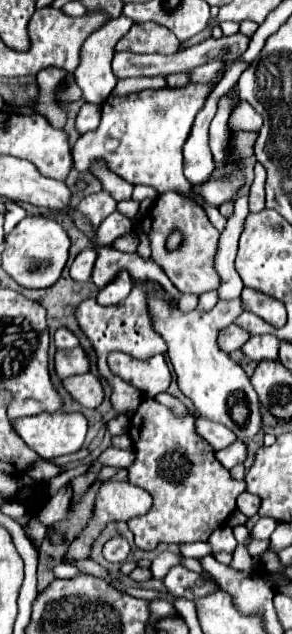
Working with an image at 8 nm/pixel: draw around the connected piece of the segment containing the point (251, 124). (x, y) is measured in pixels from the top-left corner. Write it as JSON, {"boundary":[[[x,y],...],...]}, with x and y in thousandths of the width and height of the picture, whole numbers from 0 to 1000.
{"boundary":[[[818,161],[784,186],[784,205],[887,205],[894,196],[894,180],[880,180],[846,161]]]}

